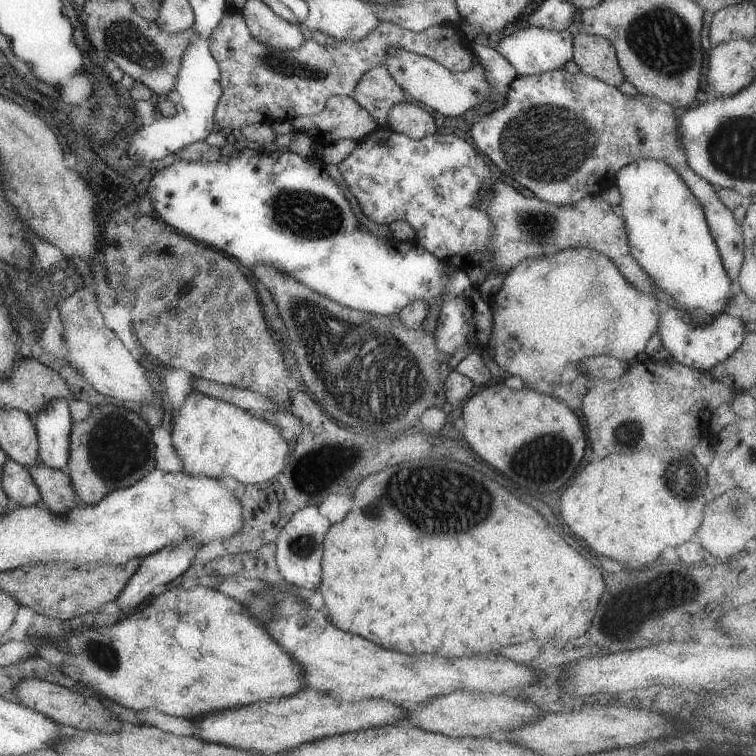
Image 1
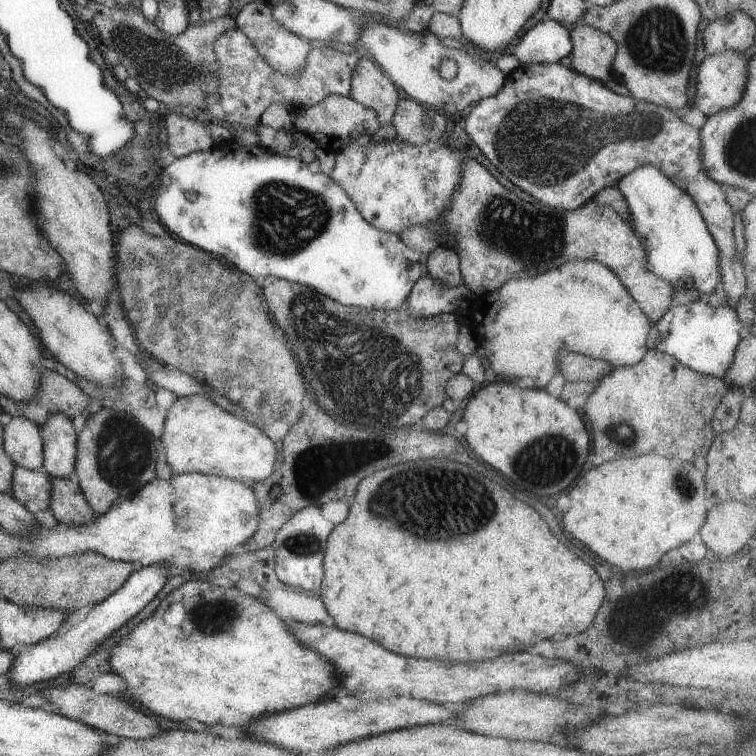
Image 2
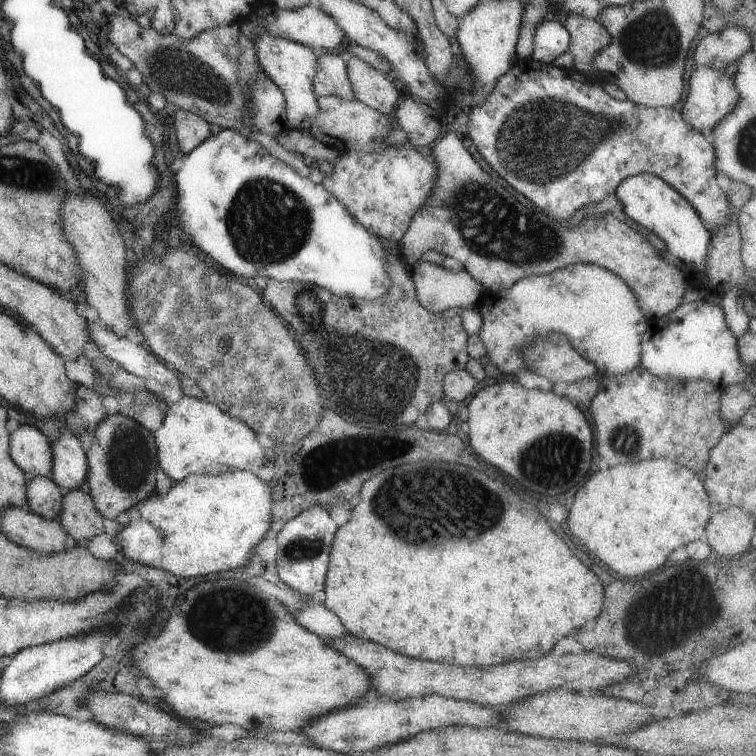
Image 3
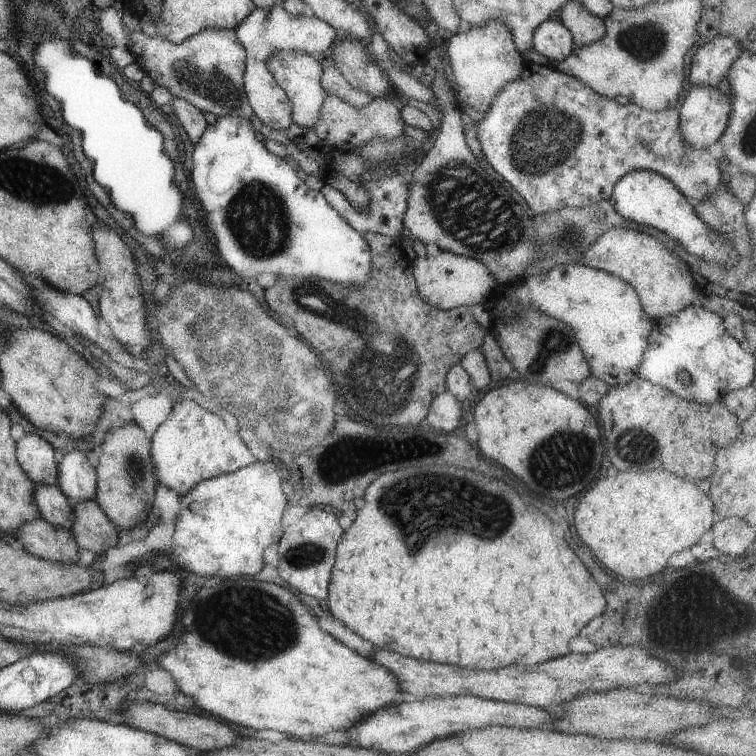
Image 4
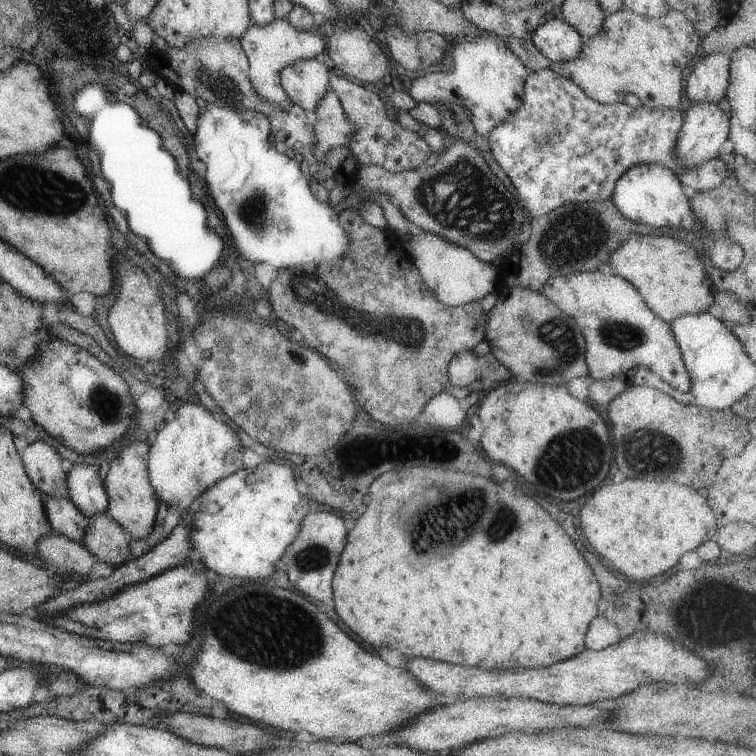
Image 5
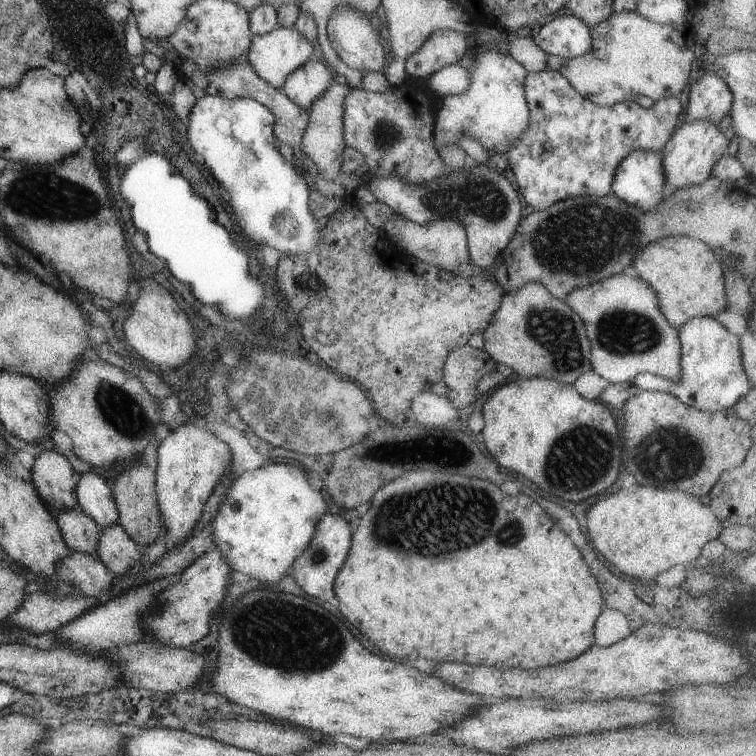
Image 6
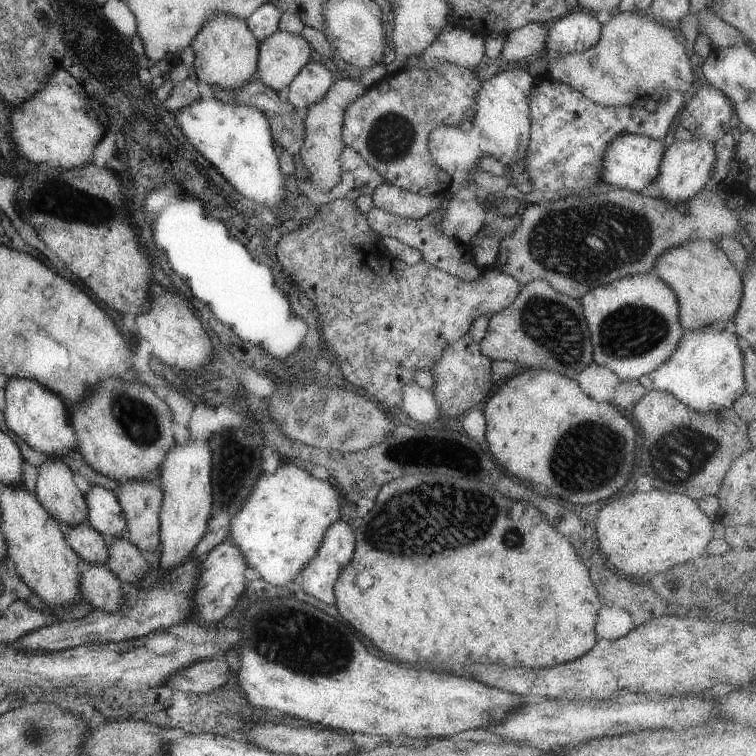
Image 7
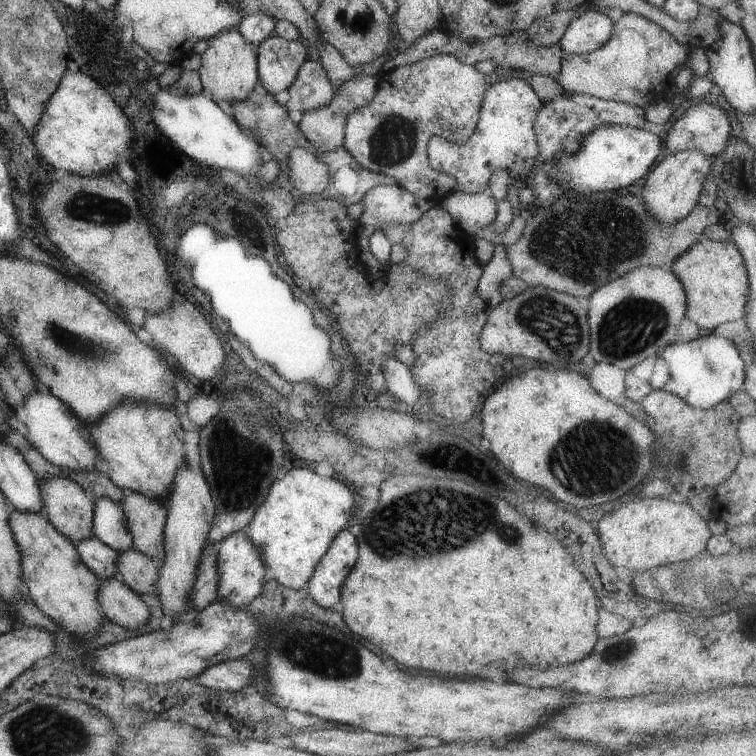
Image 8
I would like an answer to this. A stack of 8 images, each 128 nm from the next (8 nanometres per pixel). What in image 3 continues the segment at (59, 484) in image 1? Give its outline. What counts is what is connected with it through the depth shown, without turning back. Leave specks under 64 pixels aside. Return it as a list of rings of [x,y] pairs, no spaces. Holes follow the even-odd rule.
[[[85,489],[63,491],[58,521],[75,541],[103,534],[103,518]]]

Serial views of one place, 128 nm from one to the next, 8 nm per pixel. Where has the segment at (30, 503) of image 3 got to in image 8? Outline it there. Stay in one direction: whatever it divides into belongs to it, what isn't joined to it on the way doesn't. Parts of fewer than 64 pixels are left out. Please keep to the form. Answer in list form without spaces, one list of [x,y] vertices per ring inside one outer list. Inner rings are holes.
[[[95,536],[76,545],[77,552],[85,566],[100,580],[116,578],[118,552],[103,544]]]

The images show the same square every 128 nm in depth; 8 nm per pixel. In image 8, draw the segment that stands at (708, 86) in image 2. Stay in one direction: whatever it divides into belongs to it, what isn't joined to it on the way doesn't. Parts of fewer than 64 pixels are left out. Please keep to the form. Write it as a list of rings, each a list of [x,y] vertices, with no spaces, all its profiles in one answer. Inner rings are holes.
[[[679,151],[665,155],[657,166],[648,172],[641,188],[642,205],[651,217],[657,218],[663,224],[675,224],[698,204],[699,191],[703,181],[710,174],[712,159],[698,151]]]

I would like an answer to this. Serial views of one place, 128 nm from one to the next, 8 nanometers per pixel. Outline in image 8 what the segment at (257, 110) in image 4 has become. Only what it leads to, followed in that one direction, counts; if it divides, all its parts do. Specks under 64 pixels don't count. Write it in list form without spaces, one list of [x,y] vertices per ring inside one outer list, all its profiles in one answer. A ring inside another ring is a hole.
[[[267,36],[256,48],[256,70],[261,86],[271,95],[289,89],[299,66],[307,59],[304,41]]]

